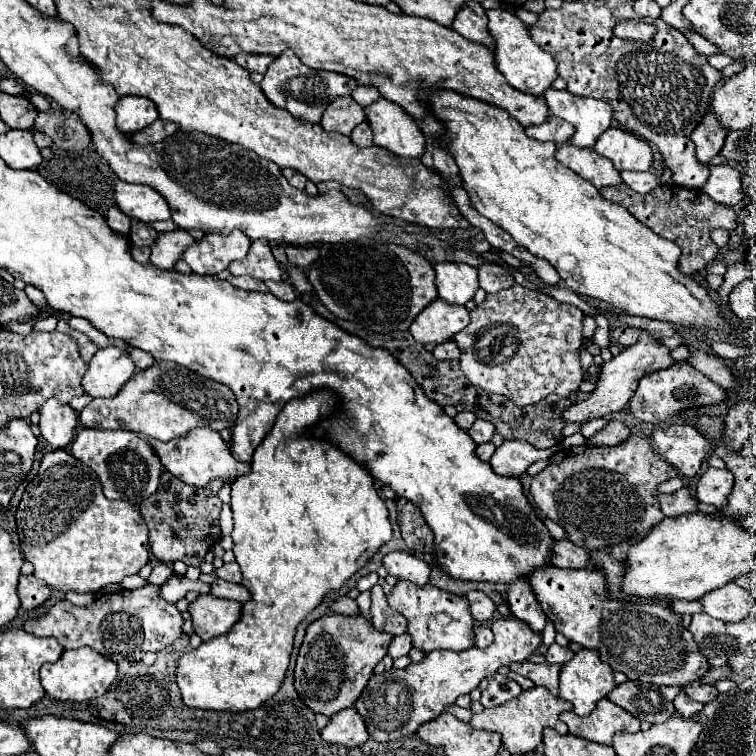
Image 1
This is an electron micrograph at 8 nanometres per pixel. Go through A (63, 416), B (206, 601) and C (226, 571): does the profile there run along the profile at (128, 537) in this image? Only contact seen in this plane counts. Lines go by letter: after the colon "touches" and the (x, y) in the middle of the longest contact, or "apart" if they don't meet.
A: touches (59, 448)
B: apart
C: apart

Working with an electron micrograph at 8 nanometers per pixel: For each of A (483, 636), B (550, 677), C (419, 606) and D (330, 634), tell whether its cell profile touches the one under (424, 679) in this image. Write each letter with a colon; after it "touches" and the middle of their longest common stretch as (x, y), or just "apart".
A: touches (491, 642)
B: touches (517, 661)
C: touches (449, 649)
D: touches (363, 689)

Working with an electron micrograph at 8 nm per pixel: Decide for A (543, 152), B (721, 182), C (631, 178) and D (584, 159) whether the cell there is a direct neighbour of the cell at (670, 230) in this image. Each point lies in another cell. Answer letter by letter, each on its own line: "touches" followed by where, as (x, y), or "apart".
A: touches (647, 227)
B: touches (714, 201)
C: touches (637, 192)
D: touches (610, 186)

